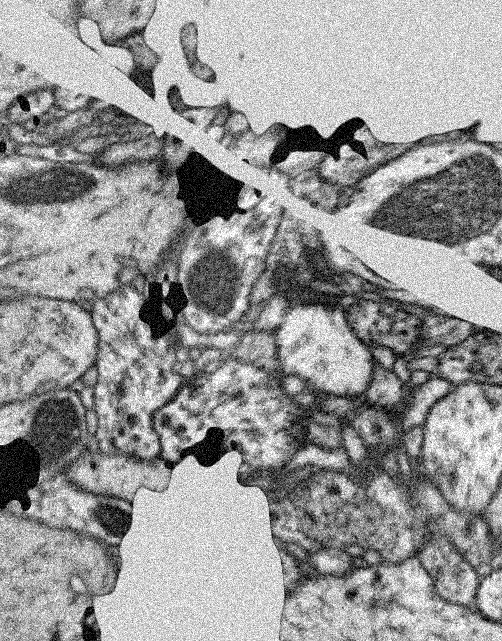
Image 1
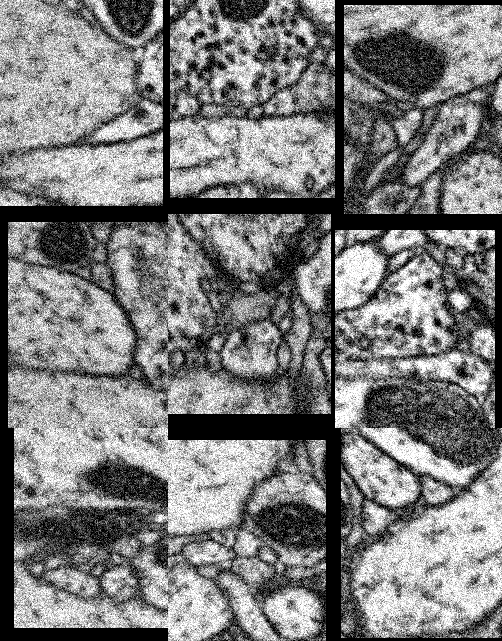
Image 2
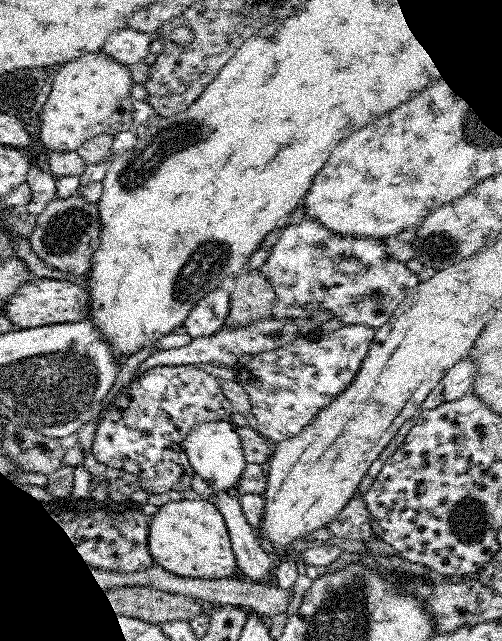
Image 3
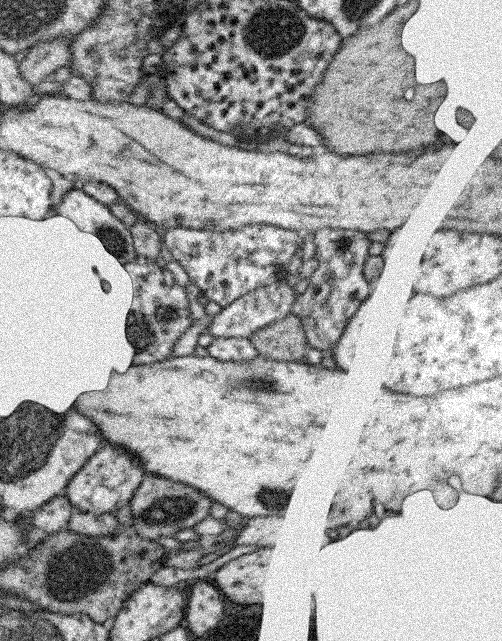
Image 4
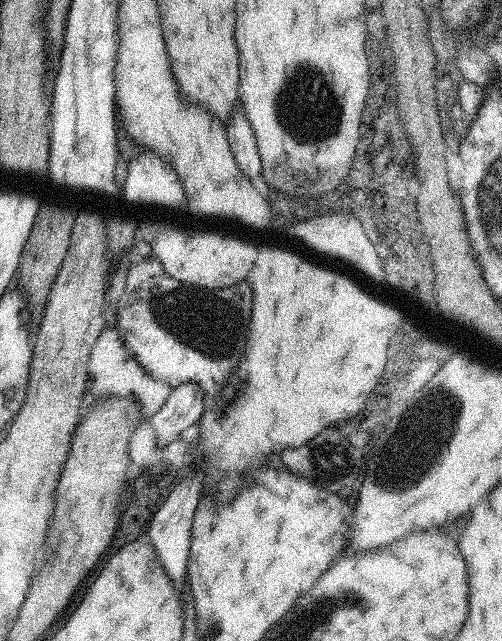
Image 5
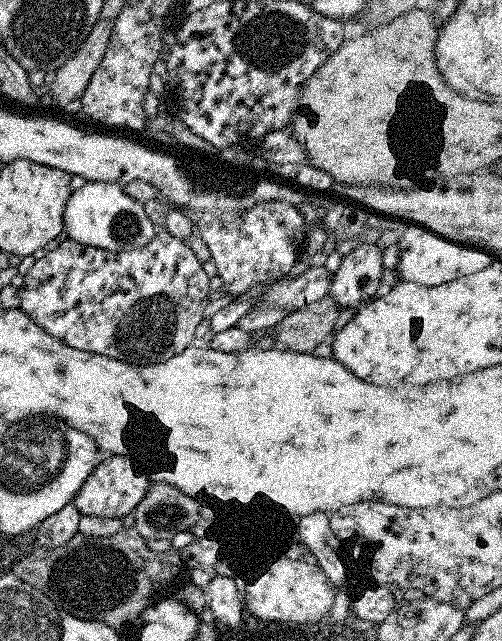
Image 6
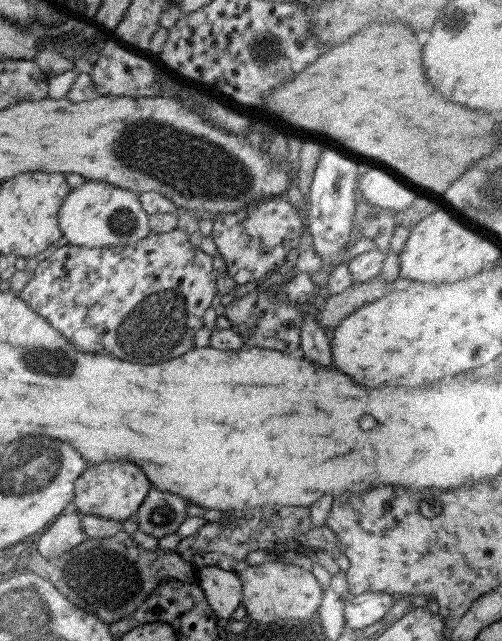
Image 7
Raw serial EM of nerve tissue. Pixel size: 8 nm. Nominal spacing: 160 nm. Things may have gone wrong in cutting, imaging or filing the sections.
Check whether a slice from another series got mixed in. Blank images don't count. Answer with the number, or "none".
5

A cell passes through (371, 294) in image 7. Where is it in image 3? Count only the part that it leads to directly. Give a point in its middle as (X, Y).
(251, 298)

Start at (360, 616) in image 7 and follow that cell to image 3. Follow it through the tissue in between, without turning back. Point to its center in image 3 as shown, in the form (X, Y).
(124, 46)

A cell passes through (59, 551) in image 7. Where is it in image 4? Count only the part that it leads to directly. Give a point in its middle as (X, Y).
(51, 519)

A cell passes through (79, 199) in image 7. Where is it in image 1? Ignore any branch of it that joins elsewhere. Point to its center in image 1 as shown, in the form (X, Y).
(317, 339)

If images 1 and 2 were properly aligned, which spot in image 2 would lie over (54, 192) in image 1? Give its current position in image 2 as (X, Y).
(90, 472)

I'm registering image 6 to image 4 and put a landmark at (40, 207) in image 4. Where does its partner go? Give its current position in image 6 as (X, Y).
(65, 209)

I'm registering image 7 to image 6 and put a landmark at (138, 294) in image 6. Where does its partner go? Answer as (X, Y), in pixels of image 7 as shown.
(141, 293)

